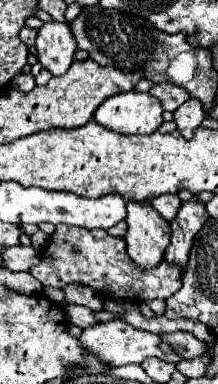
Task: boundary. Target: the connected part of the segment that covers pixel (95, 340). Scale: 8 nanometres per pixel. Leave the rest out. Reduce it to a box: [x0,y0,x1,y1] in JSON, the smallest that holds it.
[80,319,180,367]

